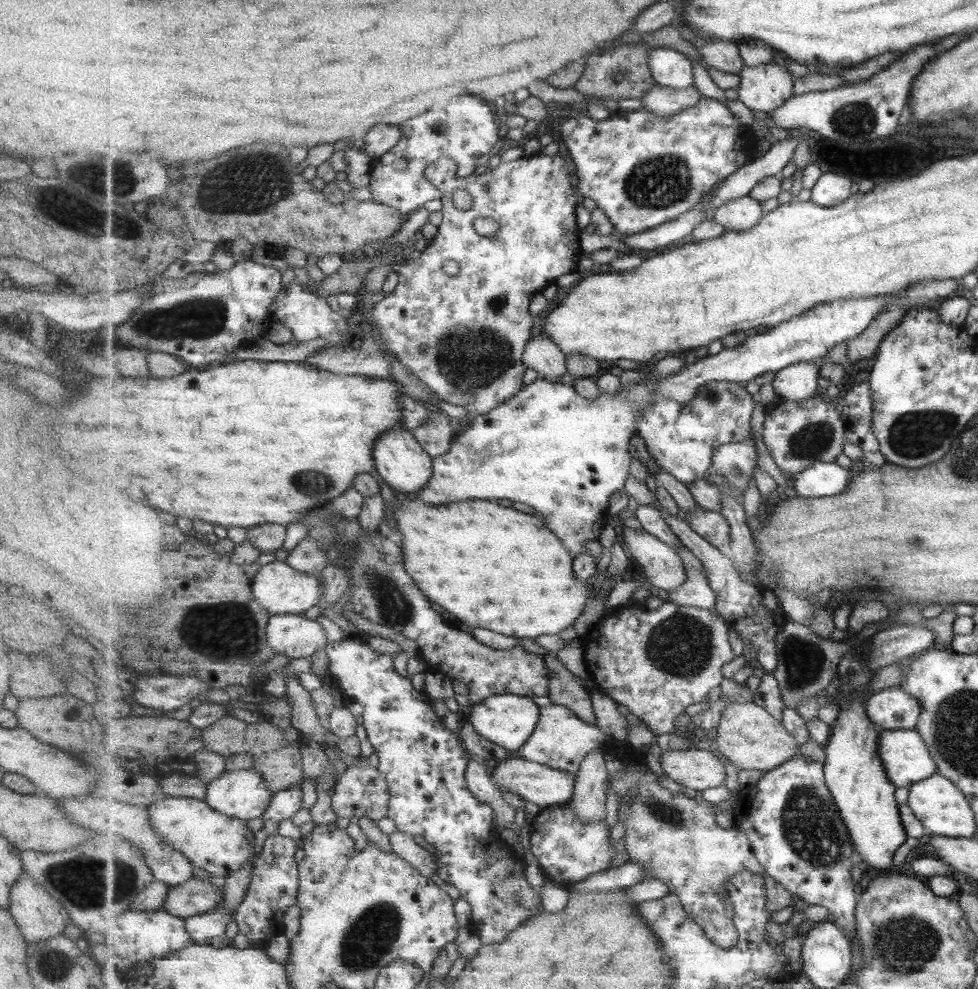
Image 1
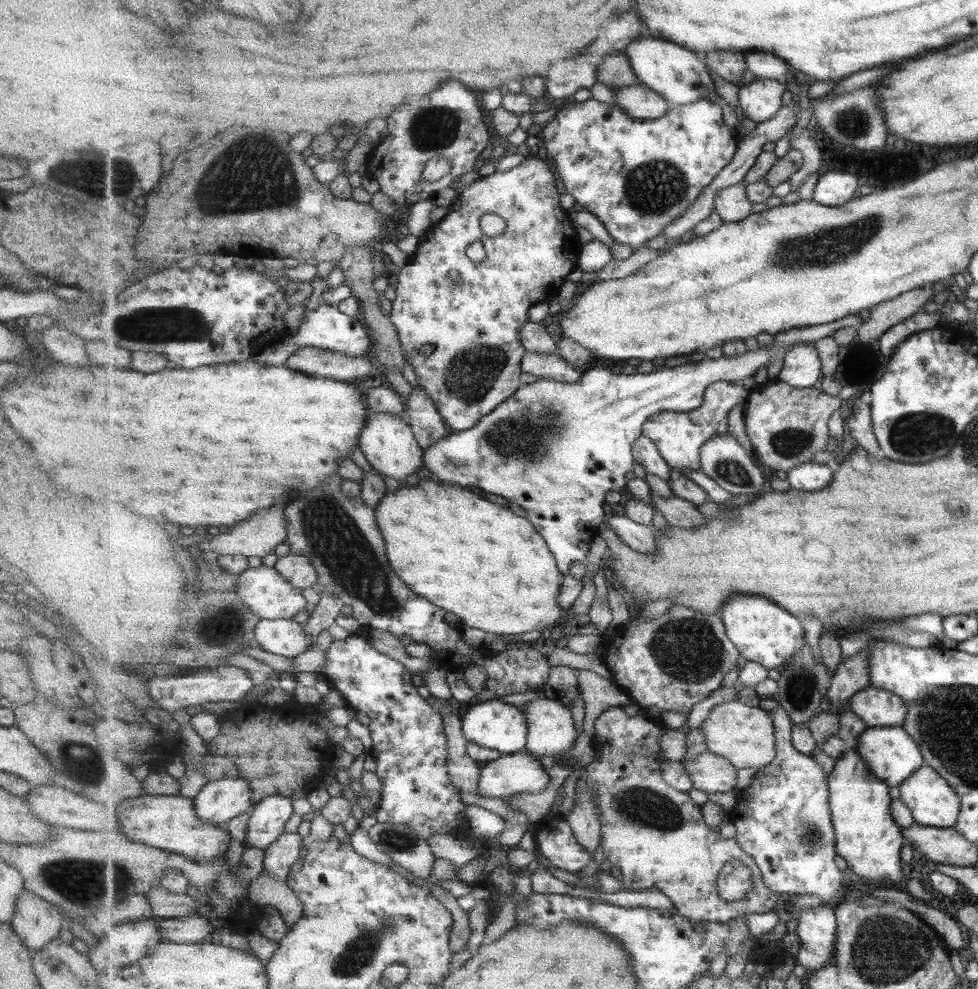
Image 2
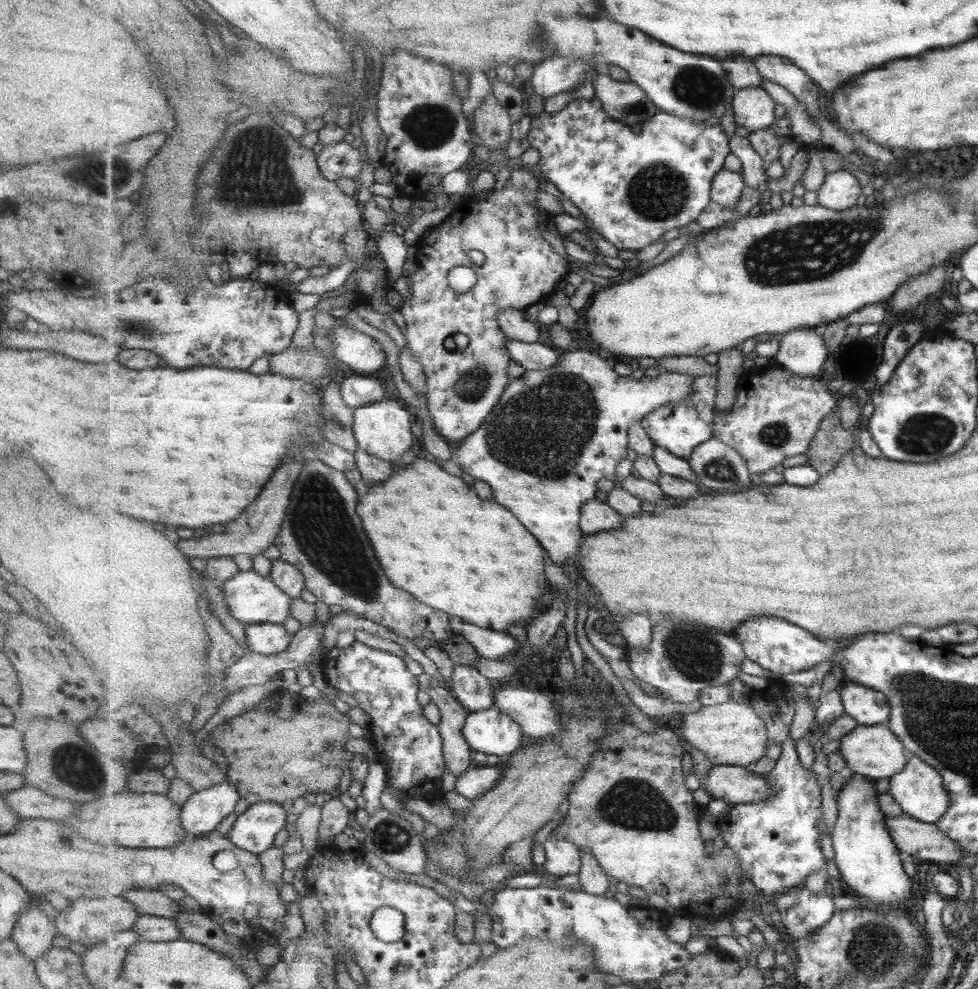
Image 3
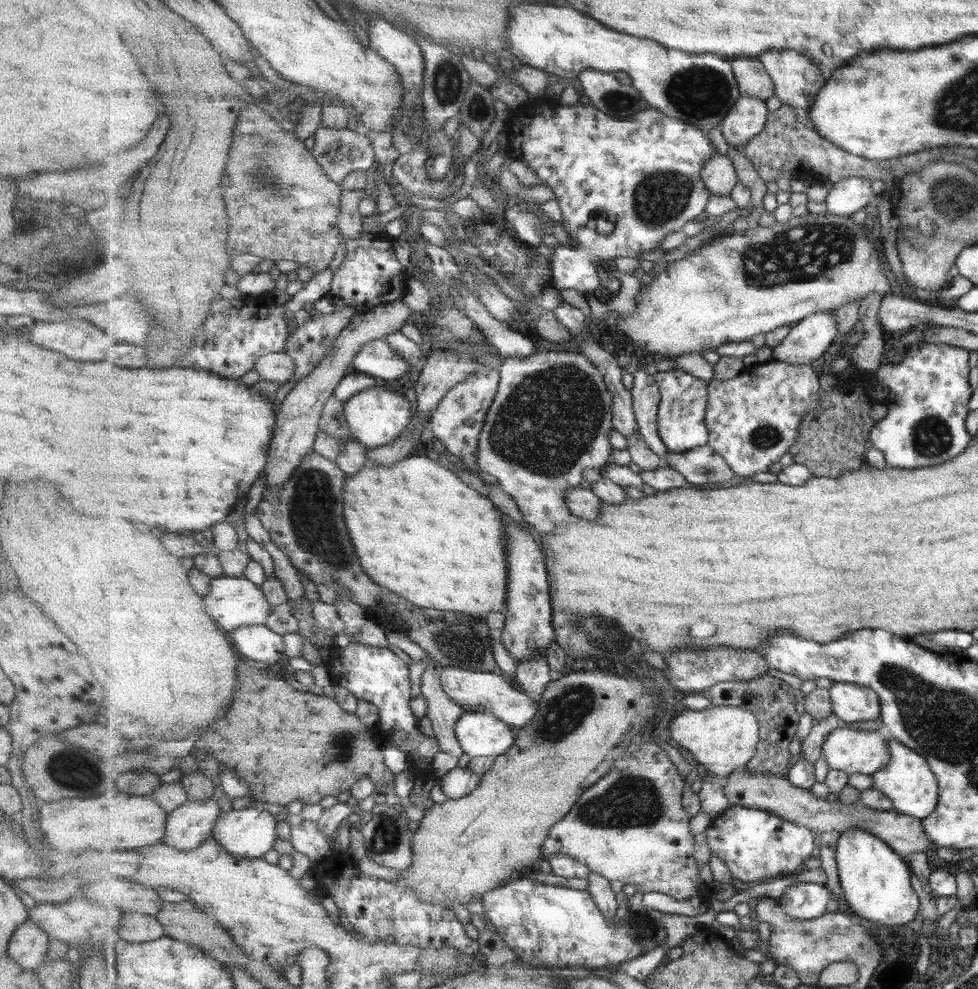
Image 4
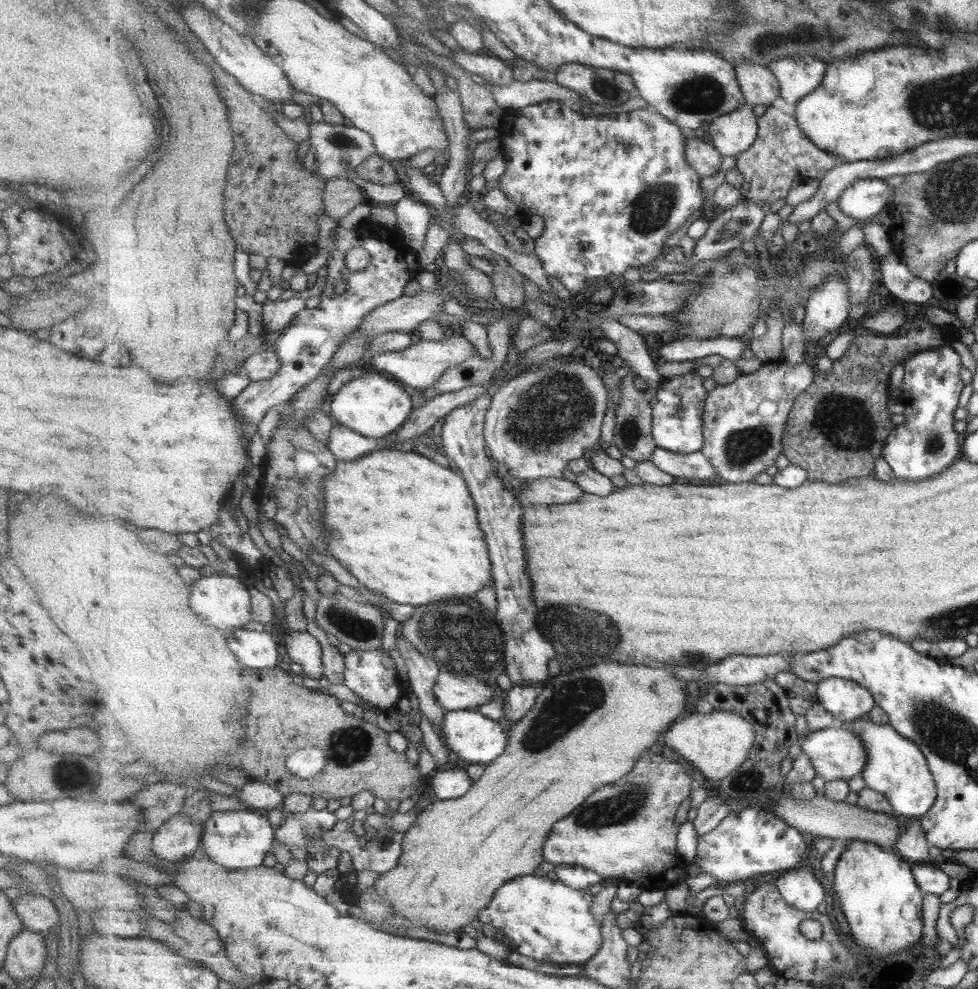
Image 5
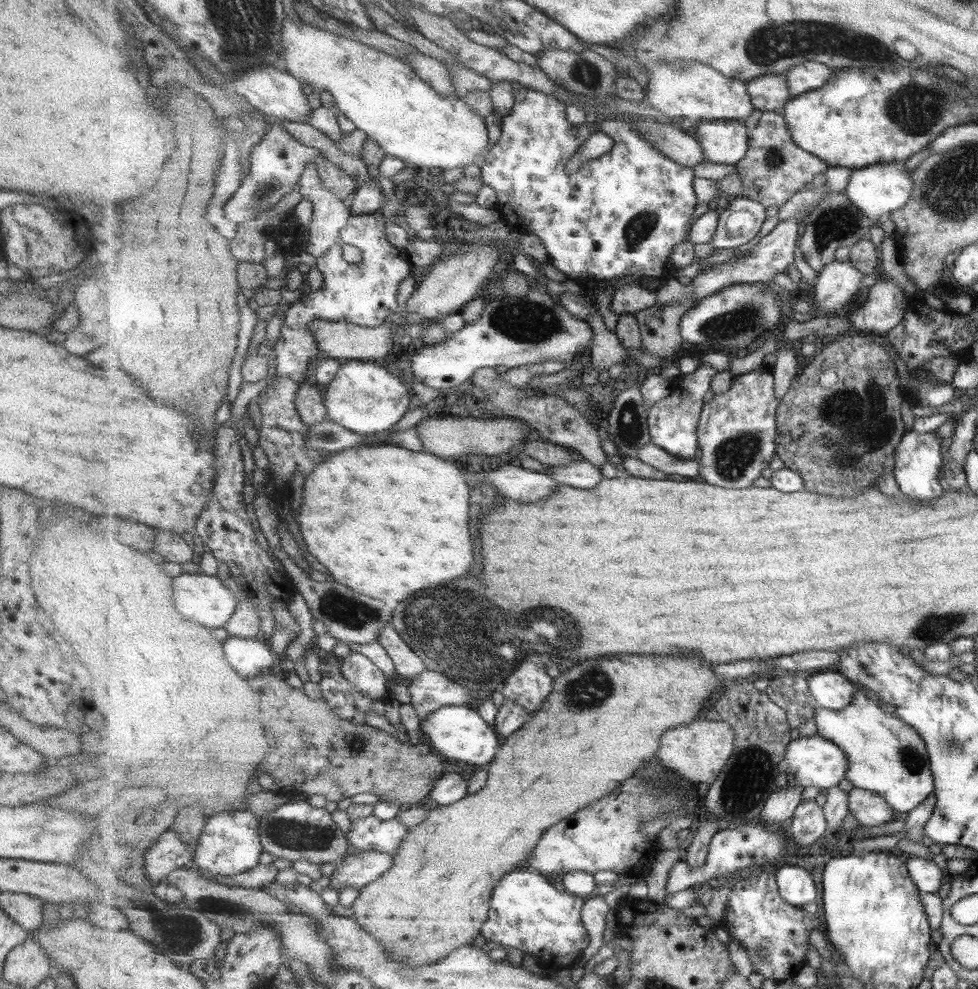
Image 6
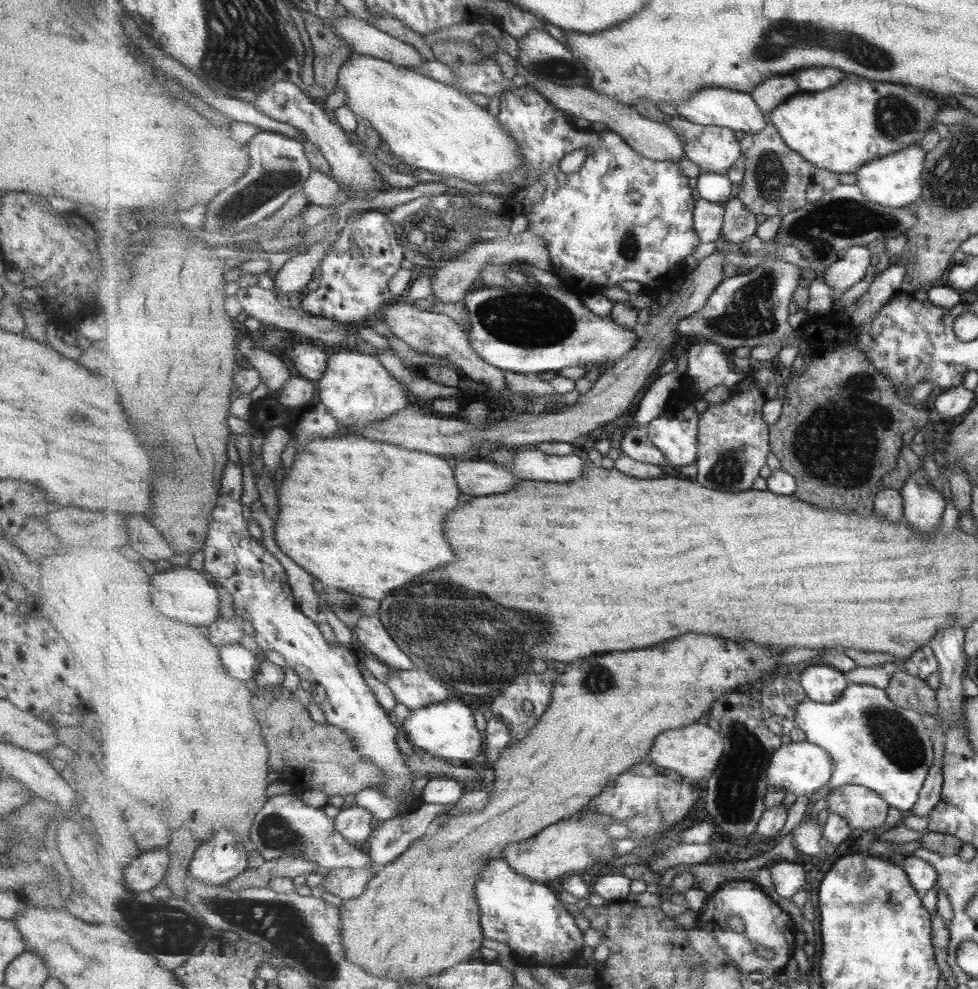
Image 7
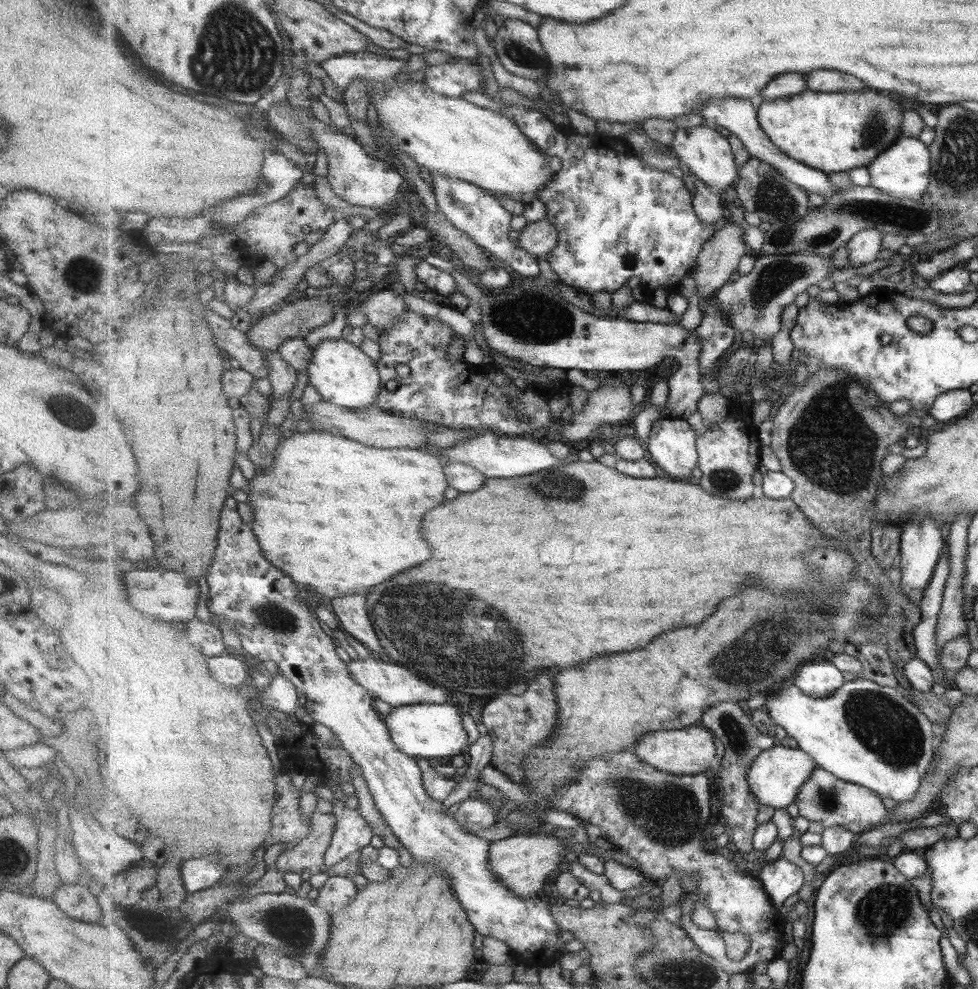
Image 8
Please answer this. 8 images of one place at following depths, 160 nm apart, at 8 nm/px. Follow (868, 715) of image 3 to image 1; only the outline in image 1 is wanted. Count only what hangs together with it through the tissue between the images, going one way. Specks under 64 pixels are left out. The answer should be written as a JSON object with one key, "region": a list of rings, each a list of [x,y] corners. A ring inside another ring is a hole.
{"region":[[[891,687],[871,695],[866,711],[881,730],[911,730],[920,716],[920,703],[904,689]]]}

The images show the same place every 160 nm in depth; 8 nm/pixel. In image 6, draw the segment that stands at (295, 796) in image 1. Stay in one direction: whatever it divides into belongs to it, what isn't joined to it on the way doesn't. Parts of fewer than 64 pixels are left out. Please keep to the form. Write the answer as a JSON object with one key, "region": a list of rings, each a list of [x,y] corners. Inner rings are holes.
{"region":[[[235,809],[211,815],[201,835],[199,846],[193,854],[193,861],[199,869],[213,875],[235,876],[255,868],[264,853],[258,833],[259,825],[258,816],[249,810]]]}

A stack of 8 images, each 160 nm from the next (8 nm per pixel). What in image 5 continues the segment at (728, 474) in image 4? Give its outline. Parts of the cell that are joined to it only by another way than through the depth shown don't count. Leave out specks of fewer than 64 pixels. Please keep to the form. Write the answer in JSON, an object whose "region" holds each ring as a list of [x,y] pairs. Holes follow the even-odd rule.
{"region":[[[657,447],[651,460],[665,473],[685,480],[709,480],[716,475],[716,468],[703,451],[682,454]]]}

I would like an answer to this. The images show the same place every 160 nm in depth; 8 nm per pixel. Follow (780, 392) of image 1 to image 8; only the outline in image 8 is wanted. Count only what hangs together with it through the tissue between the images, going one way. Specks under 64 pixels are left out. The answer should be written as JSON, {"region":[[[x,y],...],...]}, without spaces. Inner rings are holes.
{"region":[[[875,226],[853,235],[847,242],[848,260],[855,266],[875,262],[883,246],[884,234]]]}

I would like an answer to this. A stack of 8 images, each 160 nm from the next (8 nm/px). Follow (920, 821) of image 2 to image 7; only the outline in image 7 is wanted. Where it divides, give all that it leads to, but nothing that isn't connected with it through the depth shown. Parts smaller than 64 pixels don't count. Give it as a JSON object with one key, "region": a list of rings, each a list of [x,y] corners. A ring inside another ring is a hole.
{"region":[[[851,683],[840,699],[829,704],[811,700],[809,697],[802,700],[796,704],[796,726],[806,734],[806,742],[825,749],[834,764],[834,773],[829,784],[815,790],[808,796],[807,801],[826,797],[835,787],[856,784],[873,789],[879,796],[884,797],[891,807],[909,812],[916,804],[928,768],[935,760],[929,729],[932,721],[927,714],[922,715],[913,709],[896,705],[885,689],[867,684]]]}

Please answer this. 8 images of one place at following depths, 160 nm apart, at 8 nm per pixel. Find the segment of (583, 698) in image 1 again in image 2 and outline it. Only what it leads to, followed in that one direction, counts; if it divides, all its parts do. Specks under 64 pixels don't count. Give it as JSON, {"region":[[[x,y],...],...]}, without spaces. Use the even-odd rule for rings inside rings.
{"region":[[[558,665],[554,667],[550,673],[549,681],[543,688],[545,697],[563,703],[569,708],[579,692],[578,672],[569,668],[569,666]]]}

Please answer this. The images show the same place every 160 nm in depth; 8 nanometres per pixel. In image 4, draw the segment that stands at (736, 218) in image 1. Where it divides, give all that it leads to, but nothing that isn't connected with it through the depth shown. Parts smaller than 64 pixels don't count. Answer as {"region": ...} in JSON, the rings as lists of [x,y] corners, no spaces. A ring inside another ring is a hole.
{"region":[[[715,154],[705,162],[705,166],[701,170],[701,178],[712,194],[721,194],[721,196],[730,194],[739,182],[731,158],[727,158],[723,154]]]}

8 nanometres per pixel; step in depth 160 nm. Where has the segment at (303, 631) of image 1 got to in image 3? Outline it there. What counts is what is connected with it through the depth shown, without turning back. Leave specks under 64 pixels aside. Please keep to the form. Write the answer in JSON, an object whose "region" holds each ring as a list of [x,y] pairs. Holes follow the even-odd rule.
{"region":[[[262,623],[246,625],[246,644],[252,652],[261,655],[282,655],[289,650],[294,635],[281,624]]]}

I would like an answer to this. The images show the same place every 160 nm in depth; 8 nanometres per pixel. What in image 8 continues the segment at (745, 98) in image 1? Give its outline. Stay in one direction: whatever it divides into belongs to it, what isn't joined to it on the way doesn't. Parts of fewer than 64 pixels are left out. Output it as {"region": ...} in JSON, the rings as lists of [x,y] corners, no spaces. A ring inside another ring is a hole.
{"region":[[[703,123],[693,128],[679,129],[671,148],[679,160],[687,165],[691,173],[715,193],[736,185],[740,177],[740,170],[737,168],[736,157],[729,138],[715,132],[715,128],[710,124]]]}

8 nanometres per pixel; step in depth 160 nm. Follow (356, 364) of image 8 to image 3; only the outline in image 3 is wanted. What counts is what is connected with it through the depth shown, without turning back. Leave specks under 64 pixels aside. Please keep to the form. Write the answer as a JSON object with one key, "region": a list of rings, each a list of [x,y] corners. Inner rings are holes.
{"region":[[[385,398],[356,408],[354,433],[358,440],[359,449],[366,450],[386,461],[395,461],[396,464],[409,448],[419,450],[417,420],[408,407],[401,406],[393,398]]]}

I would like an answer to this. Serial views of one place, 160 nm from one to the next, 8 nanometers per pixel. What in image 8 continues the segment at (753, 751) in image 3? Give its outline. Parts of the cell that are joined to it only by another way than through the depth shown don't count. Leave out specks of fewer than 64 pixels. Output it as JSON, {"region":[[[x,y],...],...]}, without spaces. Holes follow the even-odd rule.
{"region":[[[699,725],[685,727],[681,730],[649,731],[637,746],[633,748],[637,756],[647,764],[663,772],[670,772],[674,775],[698,775],[709,773],[709,768],[715,768],[718,764],[717,748],[715,748],[715,735],[708,728]]]}

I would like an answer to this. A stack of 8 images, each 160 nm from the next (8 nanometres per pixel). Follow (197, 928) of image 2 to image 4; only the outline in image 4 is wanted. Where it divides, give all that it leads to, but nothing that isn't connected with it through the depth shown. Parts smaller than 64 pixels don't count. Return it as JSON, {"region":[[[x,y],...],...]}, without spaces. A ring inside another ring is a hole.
{"region":[[[126,913],[122,918],[118,935],[125,941],[142,943],[165,937],[166,932],[155,915]]]}

